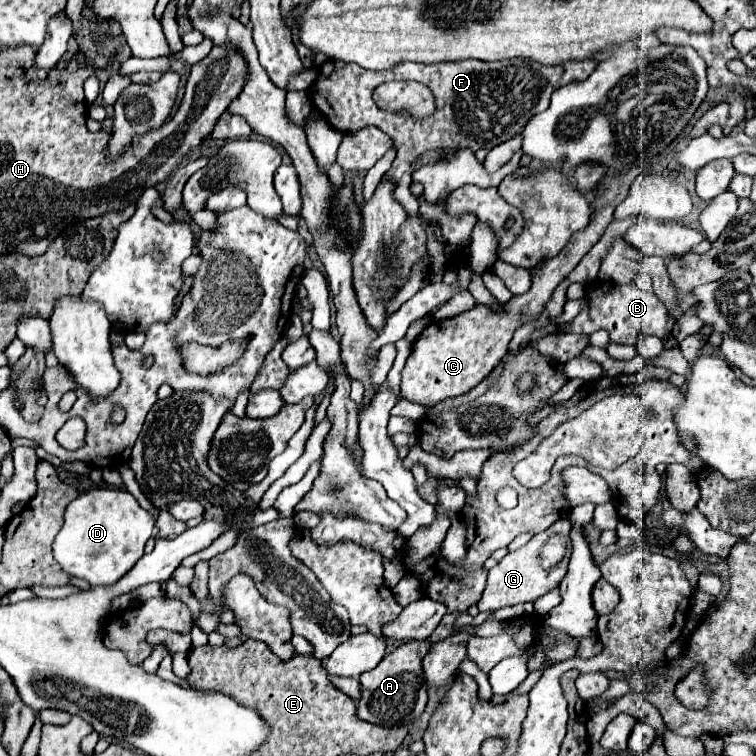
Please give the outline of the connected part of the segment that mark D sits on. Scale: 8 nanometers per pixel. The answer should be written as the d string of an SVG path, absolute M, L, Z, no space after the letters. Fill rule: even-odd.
M91 488L81 492L65 510L65 522L53 542L53 554L59 566L69 574L87 580L91 586L109 586L125 576L135 562L143 556L147 540L153 536L155 516L139 506L133 494L125 488Z

